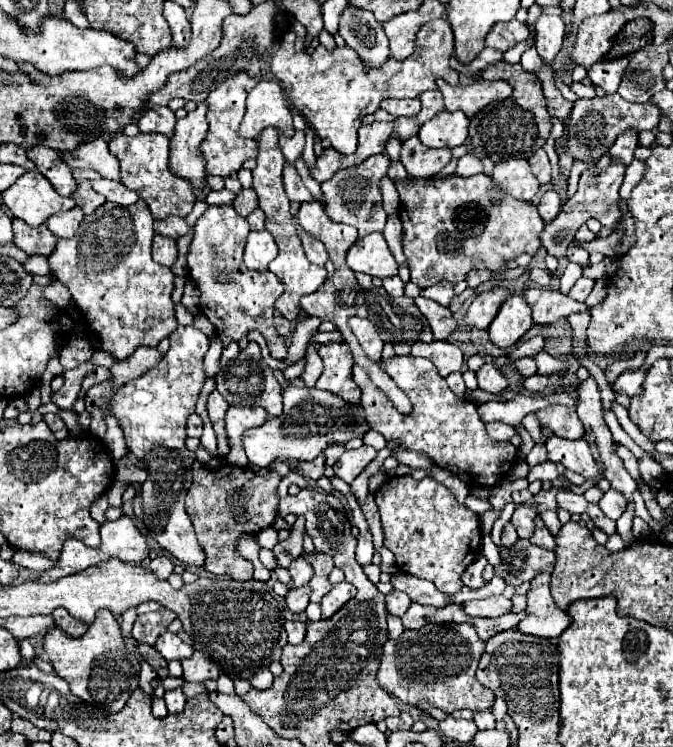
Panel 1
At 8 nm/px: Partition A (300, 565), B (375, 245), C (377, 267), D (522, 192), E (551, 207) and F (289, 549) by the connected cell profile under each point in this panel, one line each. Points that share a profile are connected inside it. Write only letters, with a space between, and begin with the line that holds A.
A
B C
D
E
F

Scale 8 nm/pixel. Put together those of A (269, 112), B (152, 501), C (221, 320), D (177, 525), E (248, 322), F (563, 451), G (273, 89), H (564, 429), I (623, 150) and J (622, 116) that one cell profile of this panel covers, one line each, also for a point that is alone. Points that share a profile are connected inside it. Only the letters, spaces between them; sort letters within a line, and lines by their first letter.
A G
B D
C E
F
H
I
J

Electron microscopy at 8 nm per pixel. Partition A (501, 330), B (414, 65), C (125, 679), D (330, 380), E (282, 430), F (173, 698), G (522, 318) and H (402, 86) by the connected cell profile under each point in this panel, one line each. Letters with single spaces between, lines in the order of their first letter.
A G
B H
C
D
E
F

